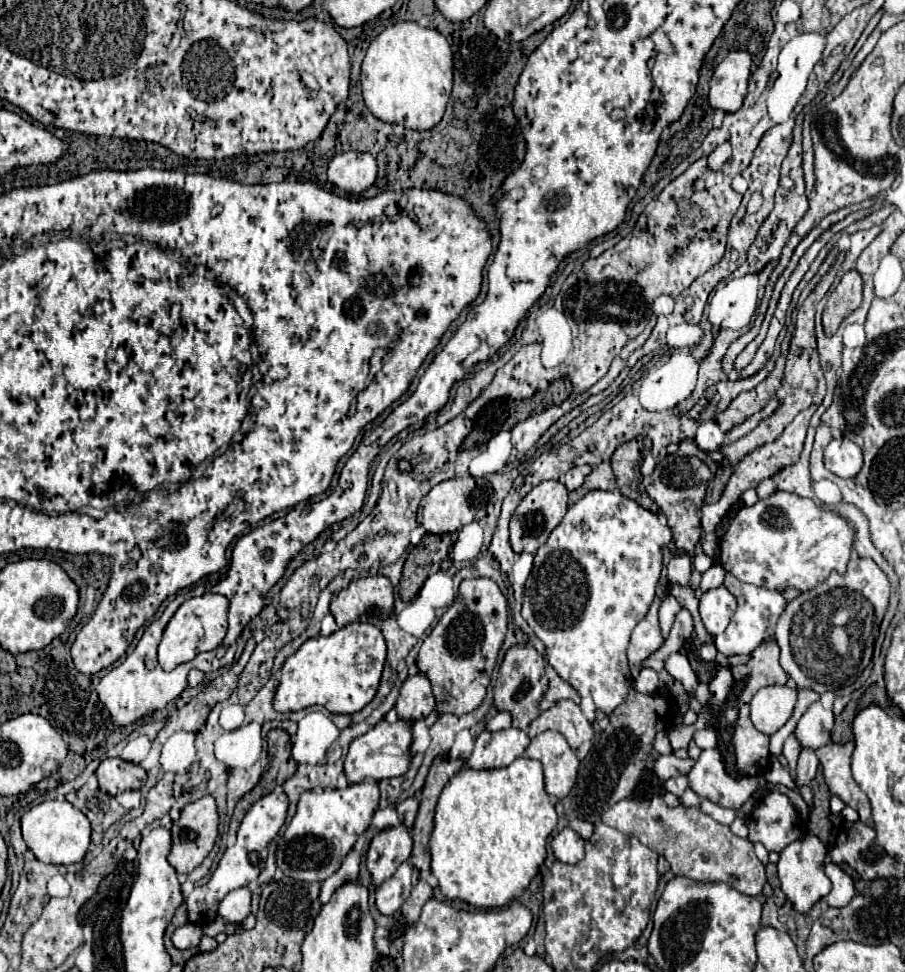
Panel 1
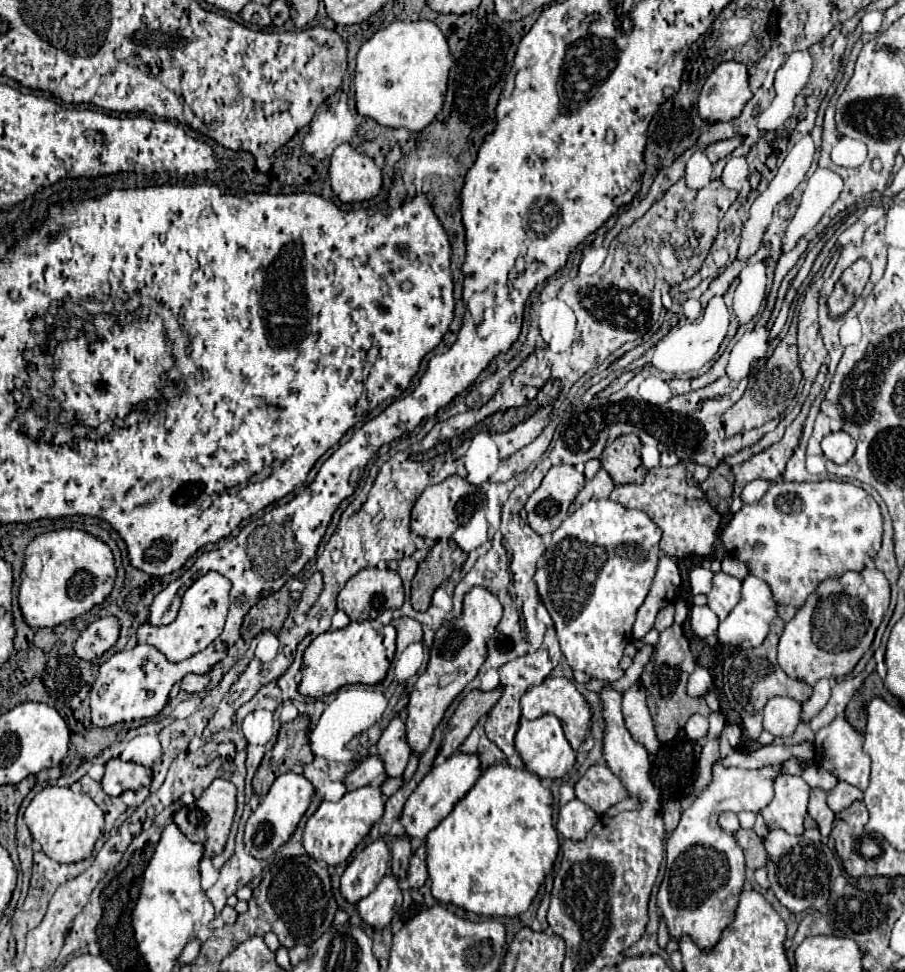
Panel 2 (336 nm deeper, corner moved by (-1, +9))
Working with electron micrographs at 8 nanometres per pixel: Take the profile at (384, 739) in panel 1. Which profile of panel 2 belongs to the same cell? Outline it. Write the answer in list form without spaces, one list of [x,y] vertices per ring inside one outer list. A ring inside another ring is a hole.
[[[375,753],[375,755],[365,757],[351,773],[347,773],[343,783],[345,783],[347,791],[355,791],[359,787],[365,787],[365,785],[373,783],[383,773],[385,773],[385,765],[383,765],[381,757]]]

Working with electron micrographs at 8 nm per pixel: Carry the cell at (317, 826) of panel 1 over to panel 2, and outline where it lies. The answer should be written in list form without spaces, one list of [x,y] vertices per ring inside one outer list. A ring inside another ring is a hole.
[[[367,785],[345,793],[337,803],[323,801],[319,809],[309,817],[303,831],[303,847],[315,861],[325,861],[327,865],[339,865],[349,859],[353,849],[369,833],[371,825],[383,817],[383,793],[381,787]]]

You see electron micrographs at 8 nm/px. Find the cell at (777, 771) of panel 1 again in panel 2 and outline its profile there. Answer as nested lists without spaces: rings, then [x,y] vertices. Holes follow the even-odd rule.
[[[771,697],[763,709],[763,727],[775,737],[789,737],[799,725],[801,703],[791,697]]]

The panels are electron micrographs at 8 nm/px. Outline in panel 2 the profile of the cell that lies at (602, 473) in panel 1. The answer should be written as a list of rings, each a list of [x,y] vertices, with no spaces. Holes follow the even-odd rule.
[[[601,467],[593,479],[585,481],[585,487],[579,491],[579,495],[575,497],[575,501],[571,503],[569,513],[573,513],[577,507],[581,507],[583,503],[587,503],[589,499],[603,499],[603,497],[609,497],[611,491],[613,491],[613,487],[615,487],[615,485],[613,485],[609,473]]]

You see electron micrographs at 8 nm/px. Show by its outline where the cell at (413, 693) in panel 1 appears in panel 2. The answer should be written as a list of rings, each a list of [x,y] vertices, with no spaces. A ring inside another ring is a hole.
[[[395,715],[377,743],[377,753],[383,757],[385,771],[389,777],[403,775],[405,765],[409,761],[411,749],[409,743],[405,741],[405,733],[407,733],[405,721],[401,719],[401,715]]]

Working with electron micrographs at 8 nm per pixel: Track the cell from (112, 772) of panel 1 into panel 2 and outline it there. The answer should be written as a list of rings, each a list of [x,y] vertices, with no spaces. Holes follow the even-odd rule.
[[[113,757],[105,765],[105,777],[101,781],[103,791],[111,797],[121,795],[127,789],[141,789],[151,783],[151,769],[131,763],[131,761],[121,761],[119,757]]]

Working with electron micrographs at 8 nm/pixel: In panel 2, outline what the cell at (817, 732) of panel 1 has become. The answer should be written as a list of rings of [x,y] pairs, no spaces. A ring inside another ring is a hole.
[[[791,757],[789,761],[785,761],[781,765],[769,765],[769,767],[761,767],[761,769],[737,769],[737,767],[725,769],[719,761],[713,763],[711,783],[697,795],[693,805],[681,813],[681,821],[679,821],[677,829],[667,839],[667,849],[665,849],[667,851],[667,873],[663,877],[659,893],[657,893],[657,909],[667,923],[667,931],[669,931],[671,939],[681,941],[681,937],[691,937],[699,949],[709,951],[721,939],[721,933],[733,923],[737,901],[739,901],[739,895],[745,885],[745,857],[743,857],[741,849],[733,849],[733,835],[725,833],[719,827],[719,823],[717,823],[719,813],[721,811],[759,813],[773,799],[773,783],[779,775],[801,775],[803,767],[811,767],[811,765],[815,765],[815,763],[809,761],[809,765],[801,765],[801,761],[797,761],[797,757]]]

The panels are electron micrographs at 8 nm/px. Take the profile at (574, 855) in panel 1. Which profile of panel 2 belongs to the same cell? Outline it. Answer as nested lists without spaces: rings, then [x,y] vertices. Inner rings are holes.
[[[573,799],[567,805],[563,805],[557,815],[557,831],[571,841],[583,841],[595,823],[595,811],[579,799]]]

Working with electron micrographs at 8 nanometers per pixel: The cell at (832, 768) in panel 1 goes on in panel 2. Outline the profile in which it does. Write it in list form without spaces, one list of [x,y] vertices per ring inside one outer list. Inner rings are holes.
[[[843,717],[833,719],[827,727],[817,731],[813,745],[815,745],[817,765],[831,771],[839,781],[845,781],[861,791],[867,789],[867,785],[869,785],[869,757],[863,753],[863,735],[859,731],[855,731]]]

